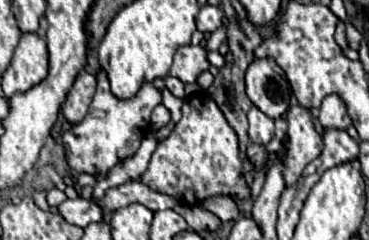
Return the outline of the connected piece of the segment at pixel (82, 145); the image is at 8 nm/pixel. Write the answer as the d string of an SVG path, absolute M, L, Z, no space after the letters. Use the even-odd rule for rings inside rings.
M104 69L96 73L96 79L98 79L98 87L90 103L88 115L82 121L70 125L68 131L64 131L62 145L66 151L66 161L74 171L106 175L112 169L112 165L116 165L120 159L136 153L142 137L150 131L152 109L162 101L162 97L152 83L144 83L134 97L118 99L110 91L108 75L104 73Z

